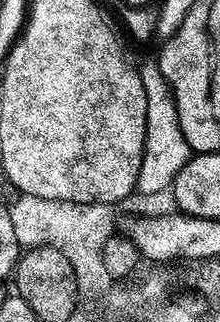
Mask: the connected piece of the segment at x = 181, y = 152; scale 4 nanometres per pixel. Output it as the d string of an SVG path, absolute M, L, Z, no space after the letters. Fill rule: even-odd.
M159 61L139 63L142 88L146 88L146 140L142 168L138 168L136 190L157 192L171 187L173 180L192 157L194 151L186 144L182 128L178 124L178 108L166 76L162 76Z

